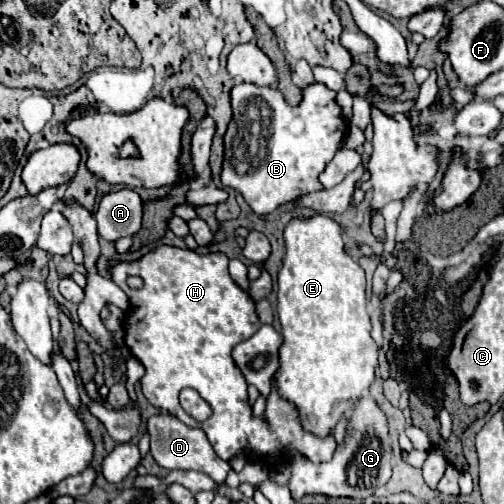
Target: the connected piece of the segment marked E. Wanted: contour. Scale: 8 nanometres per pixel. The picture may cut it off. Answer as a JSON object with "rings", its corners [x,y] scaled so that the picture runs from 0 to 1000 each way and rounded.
{"rings":[[[621,429],[613,437],[577,437],[565,452],[569,504],[550,552],[550,623],[562,647],[562,683],[554,690],[554,730],[542,758],[562,794],[581,798],[605,857],[633,869],[661,861],[681,821],[732,774],[744,754],[748,683],[736,671],[736,639],[728,627],[724,540],[708,516],[681,500],[677,448],[653,429]]]}

